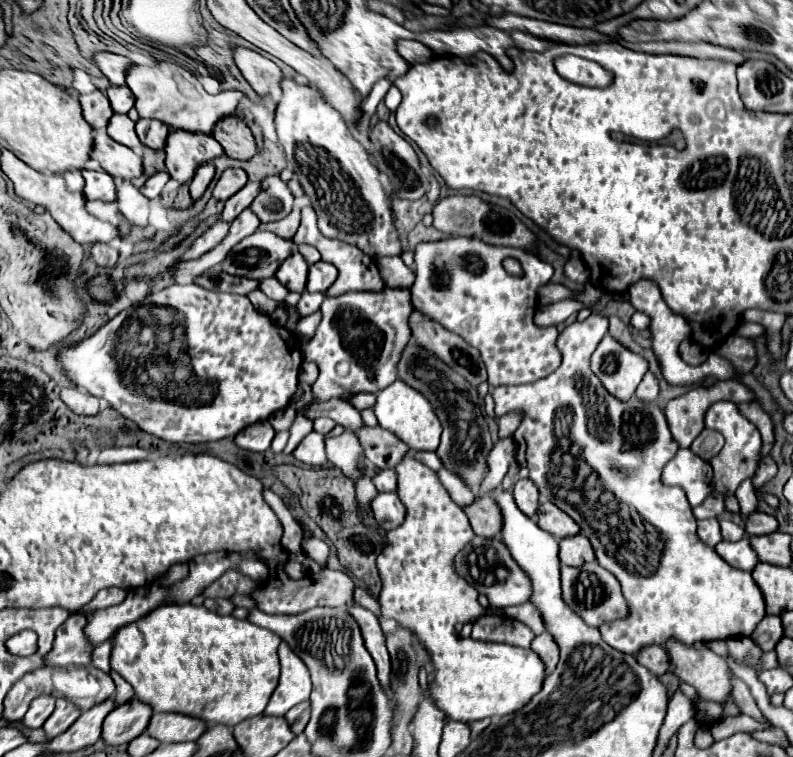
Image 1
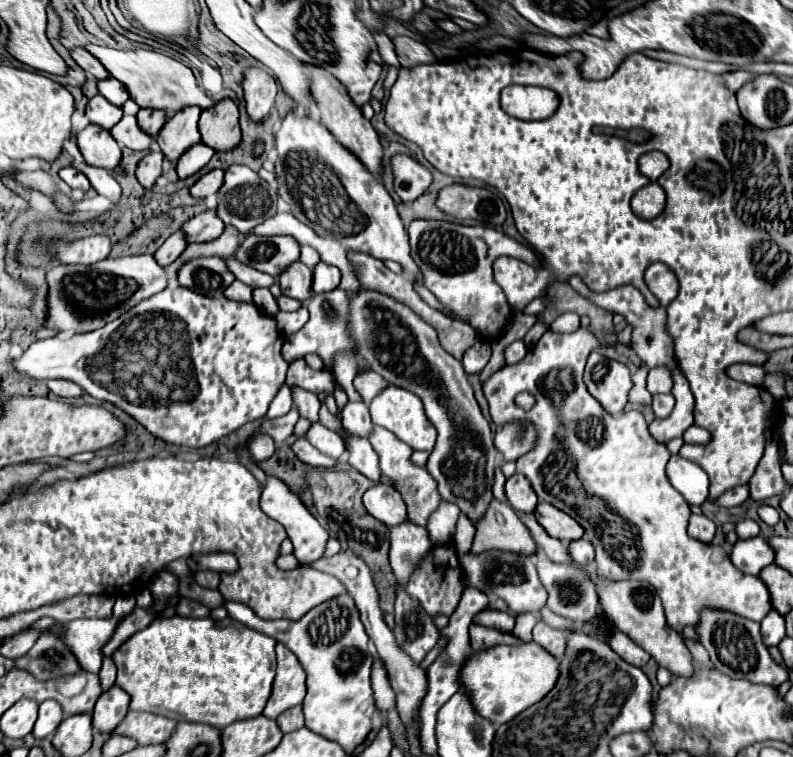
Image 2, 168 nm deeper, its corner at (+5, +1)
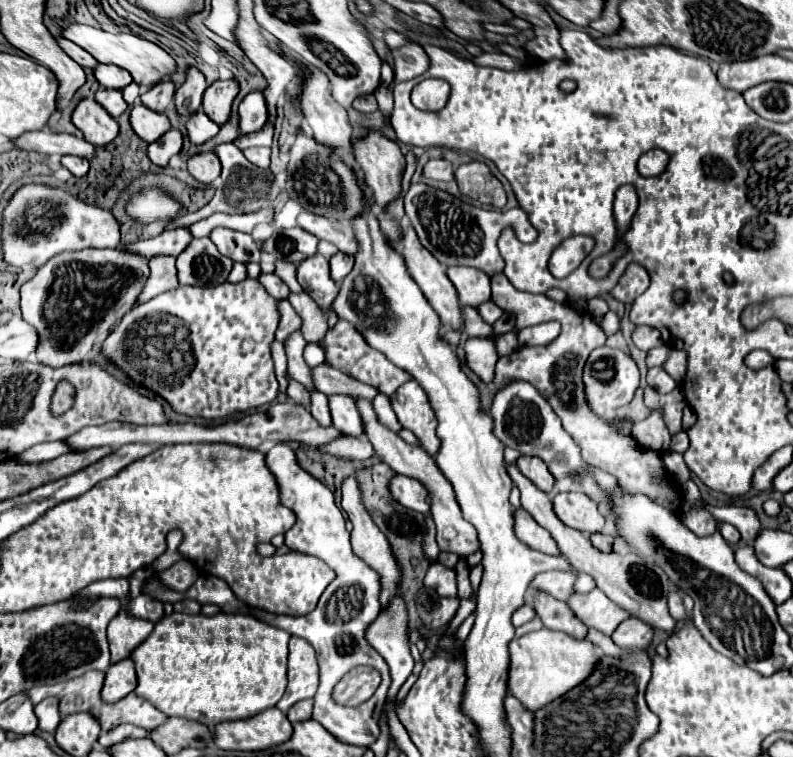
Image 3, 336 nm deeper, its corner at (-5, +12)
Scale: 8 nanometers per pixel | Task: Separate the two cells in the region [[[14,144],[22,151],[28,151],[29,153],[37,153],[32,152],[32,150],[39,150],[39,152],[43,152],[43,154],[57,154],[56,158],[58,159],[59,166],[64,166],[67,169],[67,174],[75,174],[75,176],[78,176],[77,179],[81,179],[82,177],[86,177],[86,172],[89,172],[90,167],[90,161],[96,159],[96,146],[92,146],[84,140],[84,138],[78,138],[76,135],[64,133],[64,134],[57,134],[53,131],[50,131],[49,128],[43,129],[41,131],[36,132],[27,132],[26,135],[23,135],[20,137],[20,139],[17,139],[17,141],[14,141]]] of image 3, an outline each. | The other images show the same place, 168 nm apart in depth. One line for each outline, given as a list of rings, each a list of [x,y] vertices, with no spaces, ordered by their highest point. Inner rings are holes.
[[[49,128],[43,129],[41,131],[36,132],[27,132],[26,135],[14,141],[14,144],[22,151],[28,151],[29,153],[37,153],[32,152],[32,150],[39,150],[39,152],[43,152],[43,154],[57,154],[56,158],[71,155],[71,156],[79,156],[79,158],[85,158],[85,160],[92,161],[96,159],[96,146],[92,146],[84,140],[84,138],[78,138],[76,135],[64,133],[57,134],[53,131],[50,131]]]
[[[66,155],[58,159],[59,166],[64,166],[67,169],[67,174],[75,174],[77,179],[86,177],[86,172],[89,172],[90,161],[79,156]]]

